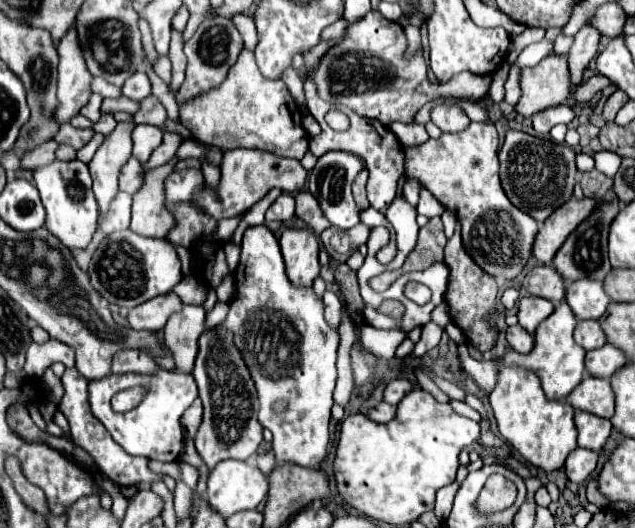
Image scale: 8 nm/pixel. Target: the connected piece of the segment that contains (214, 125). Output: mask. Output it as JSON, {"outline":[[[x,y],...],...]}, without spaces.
{"outline":[[[242,49],[236,65],[228,73],[228,79],[220,87],[180,107],[180,121],[182,119],[182,125],[192,131],[194,139],[216,145],[220,149],[264,149],[292,159],[302,159],[308,151],[310,135],[302,125],[296,123],[298,109],[292,95],[280,79],[270,81],[260,75],[254,51],[248,49]]]}

